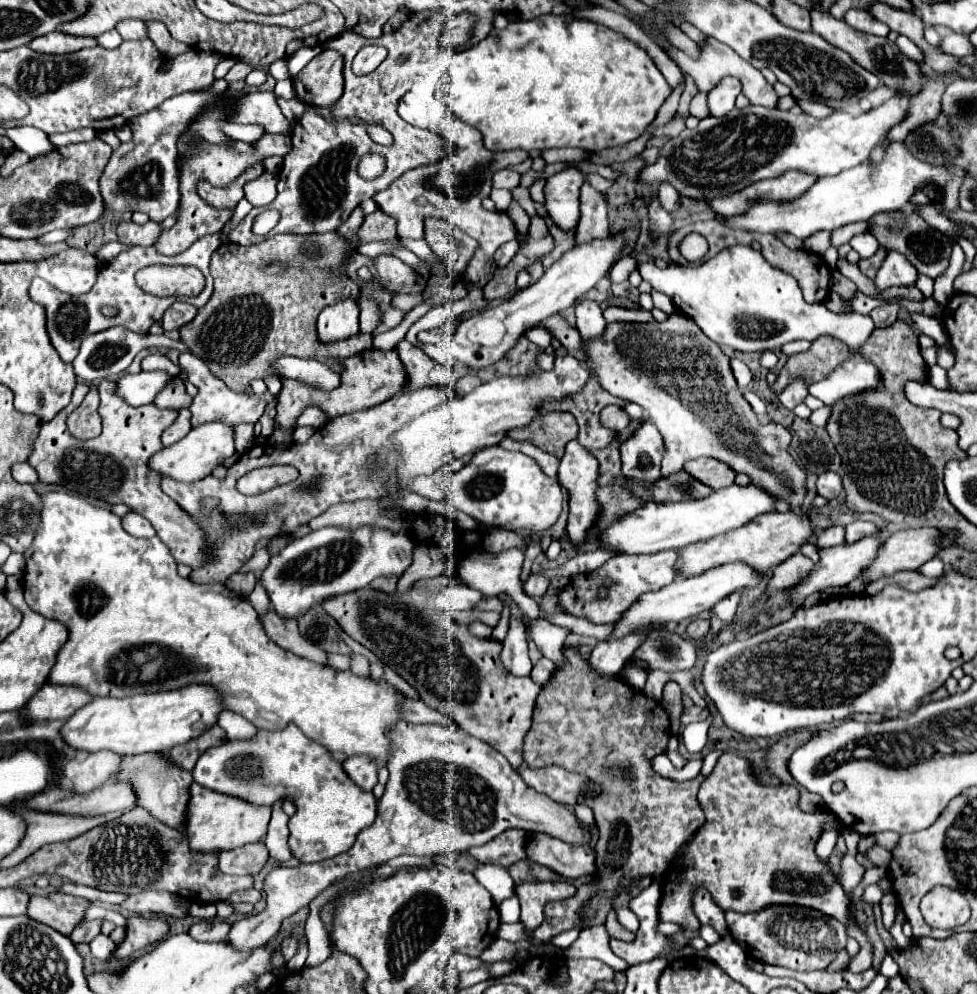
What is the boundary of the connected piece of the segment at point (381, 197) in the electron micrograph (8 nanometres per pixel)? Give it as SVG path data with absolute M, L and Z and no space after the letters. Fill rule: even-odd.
M453 113L445 115L439 133L455 147L453 157L447 157L435 165L423 165L409 169L405 175L397 177L387 189L375 193L375 203L381 211L391 215L397 221L397 235L409 239L423 239L425 237L425 217L445 219L469 237L473 237L479 247L469 259L465 269L463 285L467 289L481 289L493 277L497 268L494 253L499 245L513 241L519 237L519 229L515 221L507 215L507 211L487 211L481 201L489 195L491 173L503 167L513 167L527 159L527 151L501 151L493 153L483 147L481 133L471 125L465 125Z

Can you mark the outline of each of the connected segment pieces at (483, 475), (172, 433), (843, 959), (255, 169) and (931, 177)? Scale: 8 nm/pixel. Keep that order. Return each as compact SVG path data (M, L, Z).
M499 445L481 449L473 455L473 459L457 473L451 473L451 481L447 485L447 503L455 511L463 511L483 523L497 525L503 529L531 529L533 533L537 531L547 531L551 525L557 521L561 513L561 503L563 503L563 491L559 487L557 477L549 477L543 473L539 463L519 451L507 451Z
M179 409L177 419L175 419L173 425L171 425L169 429L165 429L165 433L163 433L163 445L165 445L165 447L177 443L181 437L185 437L185 435L189 433L189 429L191 429L189 419L191 419L189 409Z
M841 949L841 953L839 953L837 959L833 961L833 965L829 965L829 969L825 969L825 971L829 971L829 973L843 971L843 969L849 965L849 961L851 961L851 955L847 953L847 949Z
M257 163L257 165L253 165L251 169L247 169L241 177L237 177L237 179L233 181L233 185L229 185L229 187L225 187L225 189L217 189L217 187L211 187L209 183L201 181L201 183L197 185L197 191L201 193L201 197L203 197L211 207L235 211L237 203L243 199L243 185L245 185L247 181L257 179L261 173L263 173L263 167L261 167L261 163Z
M891 141L889 145L885 145L885 155L877 163L875 171L871 171L869 163L861 163L853 169L841 171L835 177L819 177L819 181L799 199L789 203L757 201L751 205L751 209L745 215L731 217L727 225L733 229L745 229L745 231L757 231L757 233L789 231L795 237L805 239L819 229L833 231L845 223L867 221L875 213L903 209L907 207L917 185L934 182L943 187L950 174L948 171L942 171L940 166L933 167L929 163L919 161L915 155L909 153L909 149L903 143Z

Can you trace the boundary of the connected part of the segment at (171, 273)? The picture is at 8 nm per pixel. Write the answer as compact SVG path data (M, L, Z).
M155 265L139 270L135 279L143 291L167 297L167 295L197 295L205 279L195 267Z

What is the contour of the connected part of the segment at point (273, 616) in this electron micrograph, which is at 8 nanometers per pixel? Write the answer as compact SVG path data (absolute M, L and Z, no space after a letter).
M269 611L263 619L263 629L265 633L269 635L271 641L275 641L281 649L287 649L303 659L309 659L309 661L315 661L317 665L329 665L327 663L327 653L323 649L319 649L317 645L305 641L299 631L297 631L297 621L291 621L291 619L283 619L279 617L277 613Z

